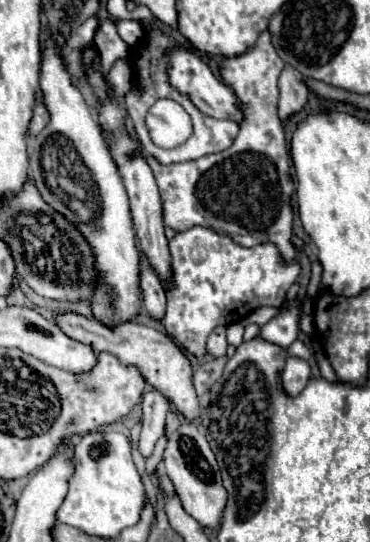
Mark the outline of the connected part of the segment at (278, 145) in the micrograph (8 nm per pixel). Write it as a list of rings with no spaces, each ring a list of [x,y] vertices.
[[[264,31],[252,49],[238,57],[224,59],[218,65],[220,81],[234,89],[238,105],[242,105],[242,113],[246,113],[240,121],[240,131],[234,143],[220,153],[184,165],[162,165],[150,155],[146,155],[146,161],[150,161],[162,197],[164,225],[174,231],[184,231],[194,225],[208,227],[216,233],[228,235],[242,247],[274,243],[282,253],[282,261],[290,265],[290,261],[300,259],[300,253],[292,243],[290,197],[294,193],[294,181],[288,167],[284,127],[276,113],[278,77],[282,69],[284,61],[278,57],[270,43],[270,35]]]

